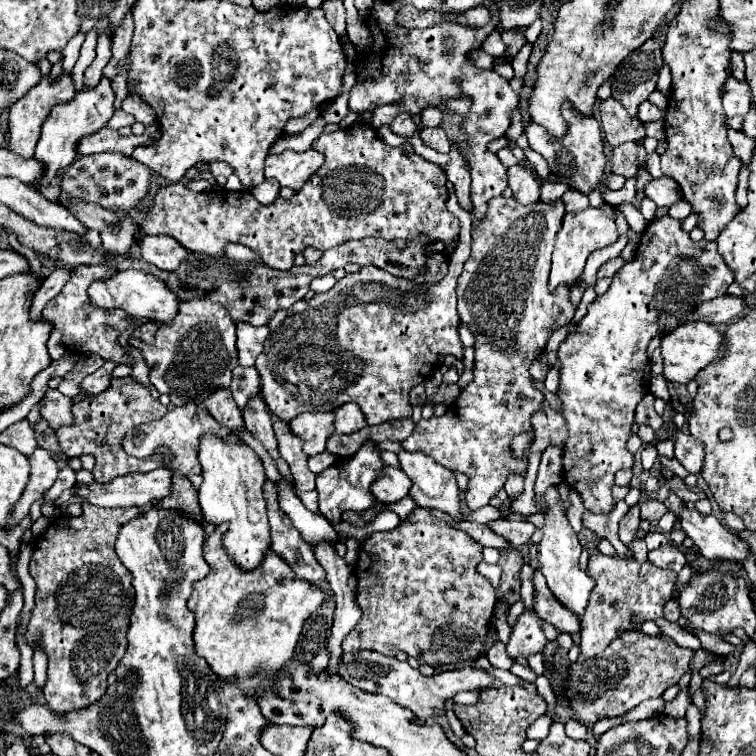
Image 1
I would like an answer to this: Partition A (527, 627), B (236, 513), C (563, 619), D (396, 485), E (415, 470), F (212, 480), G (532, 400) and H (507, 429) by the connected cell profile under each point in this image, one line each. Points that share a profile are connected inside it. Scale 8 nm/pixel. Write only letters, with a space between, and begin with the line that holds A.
A
B F
C
D
E
G H

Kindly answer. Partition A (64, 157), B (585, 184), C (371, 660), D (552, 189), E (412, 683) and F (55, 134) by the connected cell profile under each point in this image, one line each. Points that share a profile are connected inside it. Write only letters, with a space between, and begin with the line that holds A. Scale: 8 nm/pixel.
A F
B
C E
D

